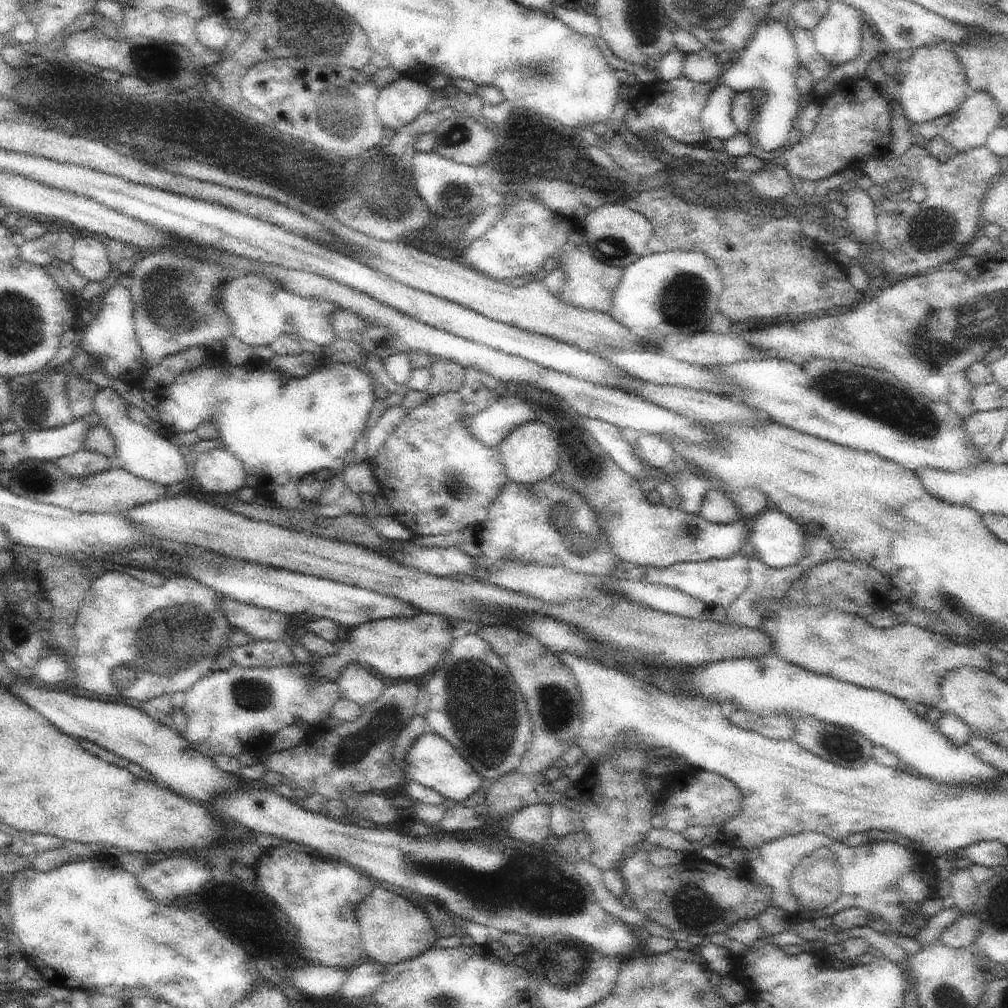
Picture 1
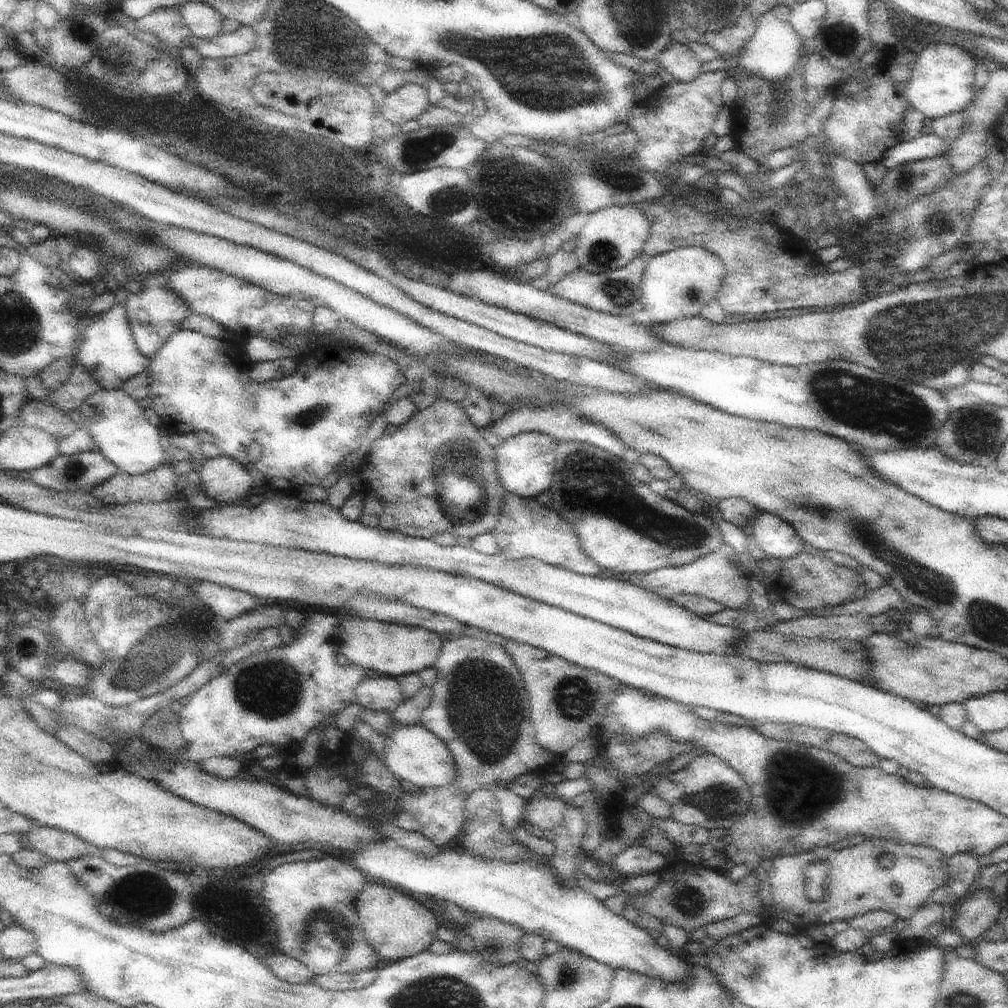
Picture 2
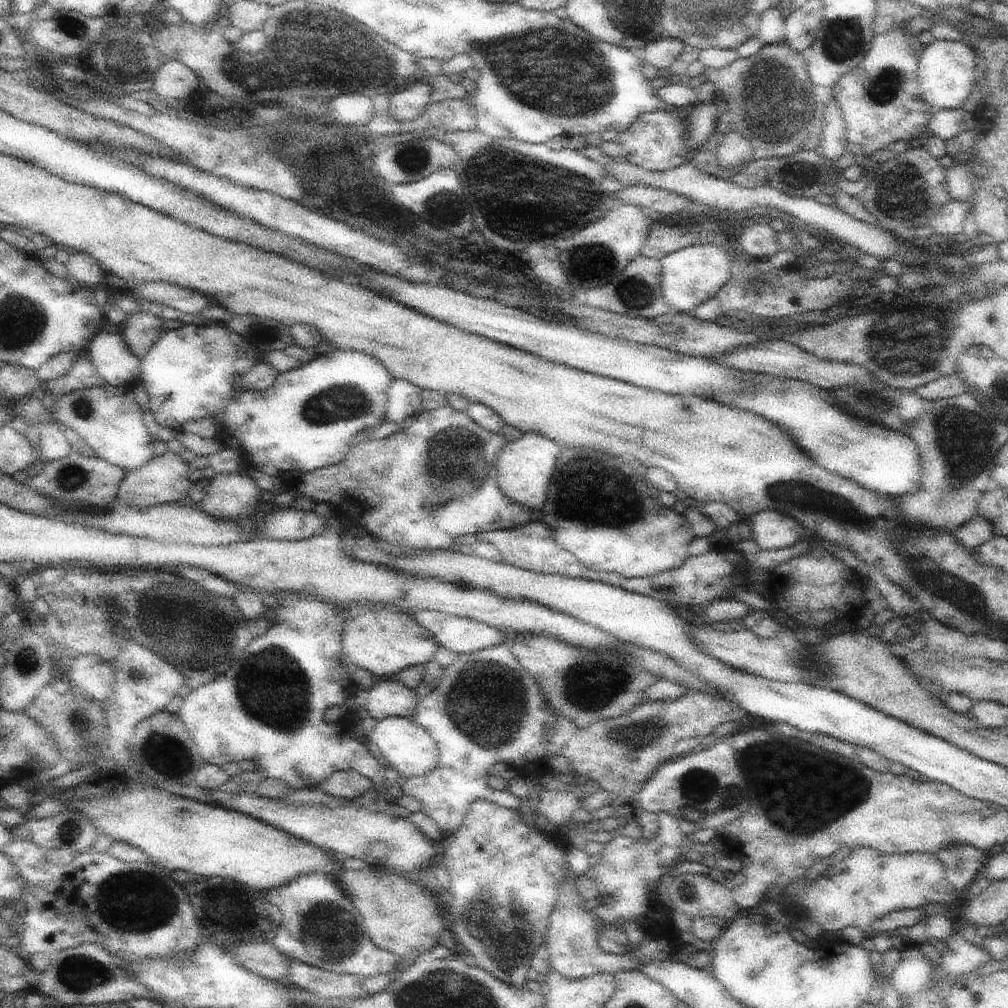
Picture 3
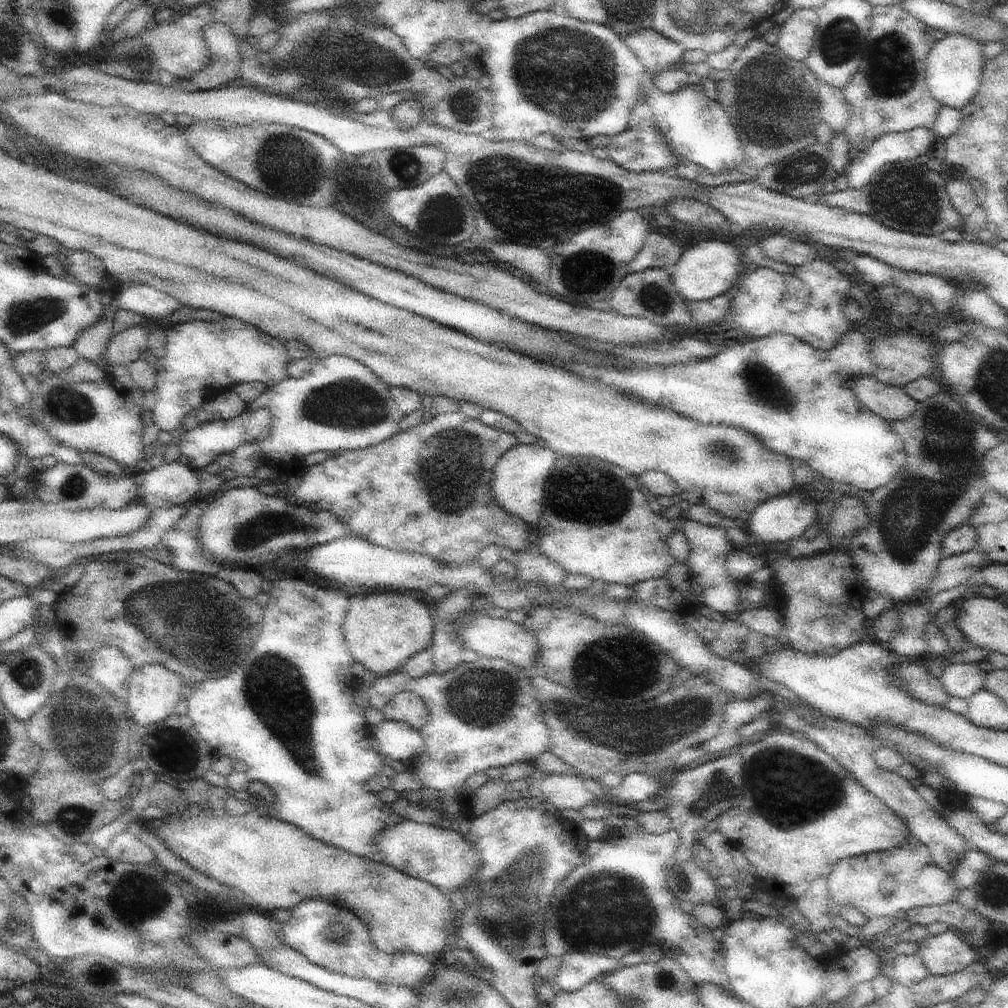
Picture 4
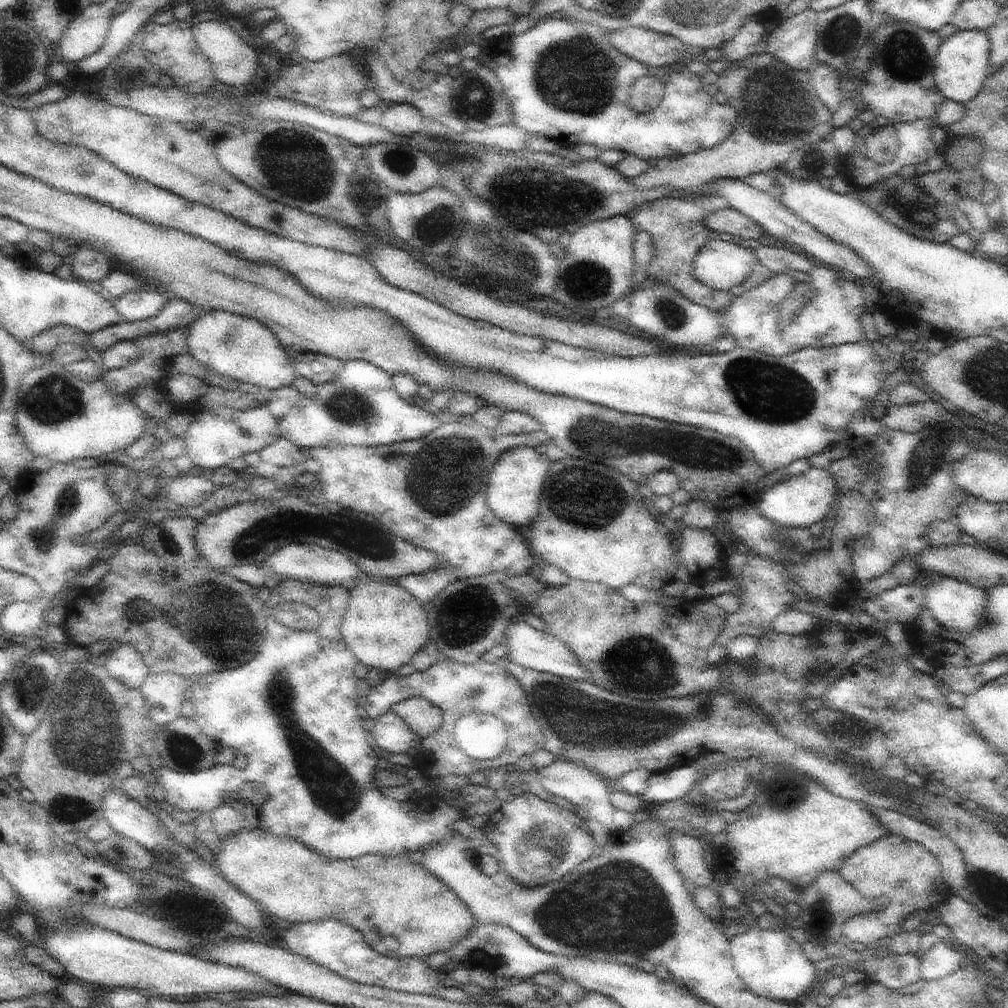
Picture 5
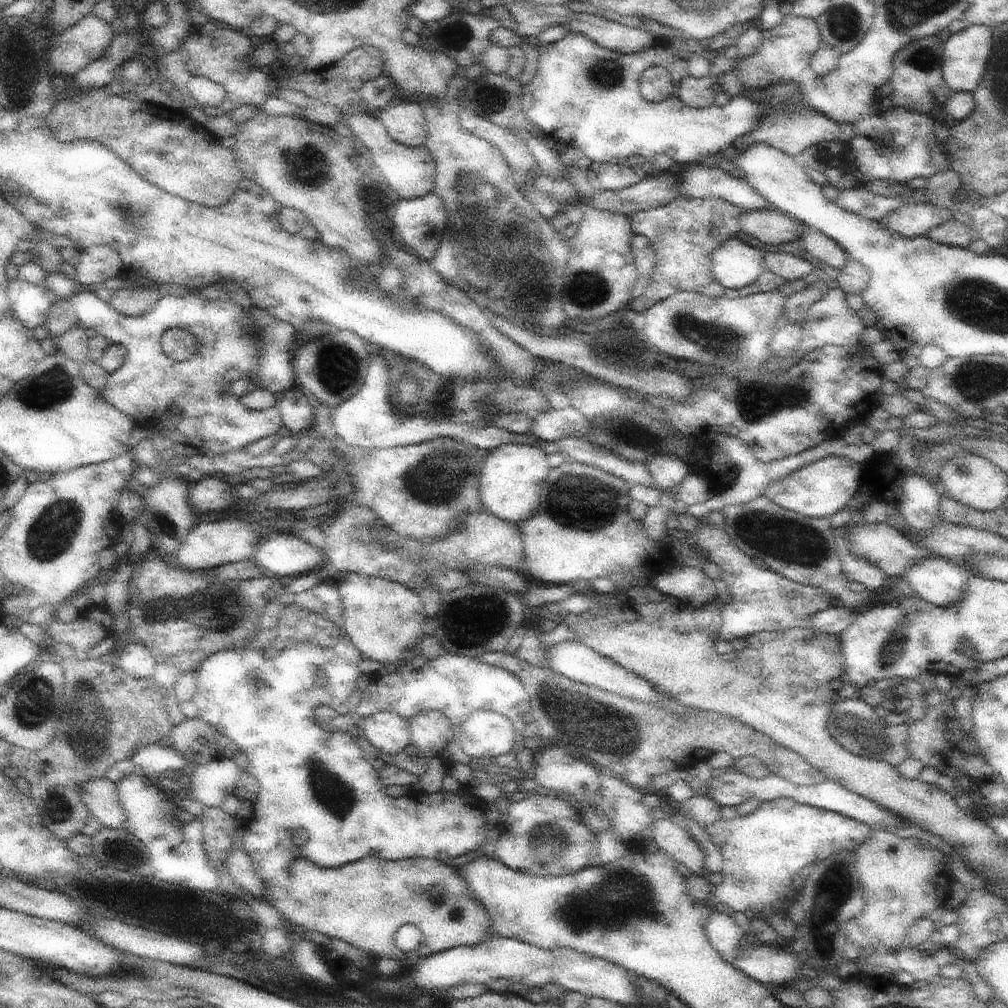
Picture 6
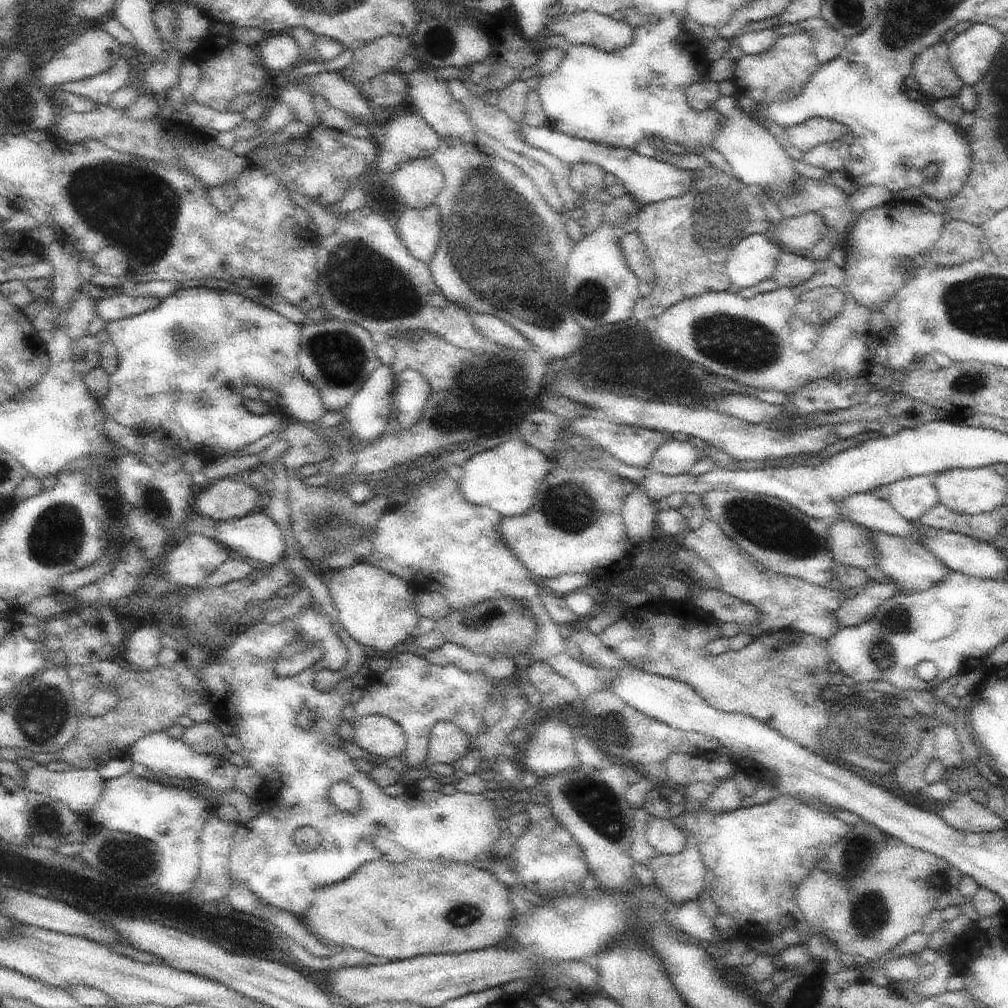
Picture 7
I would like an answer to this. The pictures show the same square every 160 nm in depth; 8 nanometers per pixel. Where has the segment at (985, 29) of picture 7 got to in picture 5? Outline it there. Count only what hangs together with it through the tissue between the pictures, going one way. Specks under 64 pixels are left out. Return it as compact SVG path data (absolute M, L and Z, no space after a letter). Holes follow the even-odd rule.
M961 30L939 46L935 58L935 83L944 98L966 104L984 88L989 75L991 42L985 30Z

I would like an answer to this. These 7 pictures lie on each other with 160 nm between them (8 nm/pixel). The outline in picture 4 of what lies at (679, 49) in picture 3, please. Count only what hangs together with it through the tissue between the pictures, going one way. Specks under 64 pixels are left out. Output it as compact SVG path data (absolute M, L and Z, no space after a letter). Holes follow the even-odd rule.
M652 27L629 32L623 40L651 74L663 73L674 66L680 66L687 51Z

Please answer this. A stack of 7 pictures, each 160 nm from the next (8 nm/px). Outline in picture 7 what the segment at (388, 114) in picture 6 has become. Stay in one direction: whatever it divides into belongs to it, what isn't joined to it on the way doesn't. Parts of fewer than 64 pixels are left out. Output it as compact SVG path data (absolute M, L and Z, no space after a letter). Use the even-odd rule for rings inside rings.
M418 112L393 115L386 130L376 162L378 170L388 174L397 171L403 162L432 157L441 139Z

